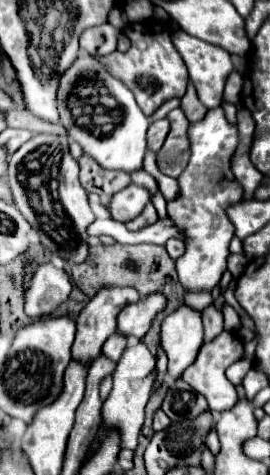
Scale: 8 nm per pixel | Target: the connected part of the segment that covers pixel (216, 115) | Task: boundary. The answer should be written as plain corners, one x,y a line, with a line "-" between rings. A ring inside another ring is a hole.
219,106
219,108
209,110
201,122
195,122
195,124
189,126
189,140
191,140
191,160
189,160
185,172
177,178
181,192
179,192
179,198
175,202
167,204
167,212
169,212
169,218
173,218
173,222
177,226
181,226
183,234
187,236
187,240
185,240
187,250
177,260
177,274
179,274
179,282
181,282
183,290
185,292
209,292
219,284
223,272
227,270
229,242
235,234
235,228
225,214
225,208
243,198
243,188
235,180
231,166
229,166
229,160
231,160
233,150
237,148
237,140
239,140
237,138
237,126
233,126
225,120
223,108

